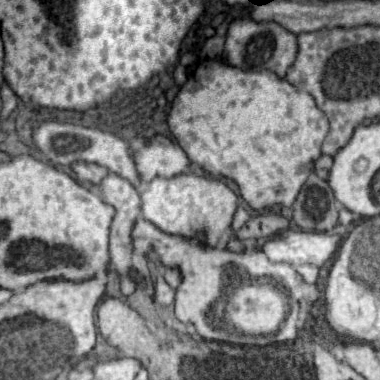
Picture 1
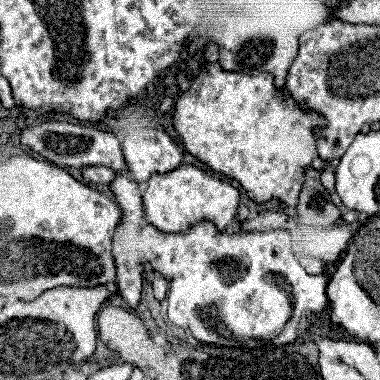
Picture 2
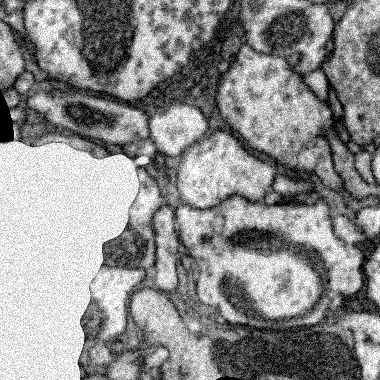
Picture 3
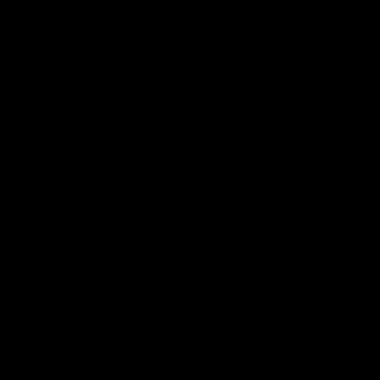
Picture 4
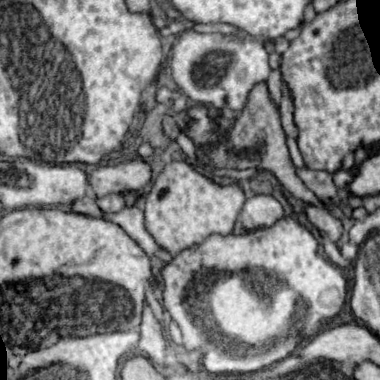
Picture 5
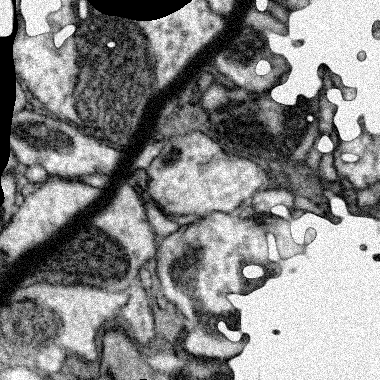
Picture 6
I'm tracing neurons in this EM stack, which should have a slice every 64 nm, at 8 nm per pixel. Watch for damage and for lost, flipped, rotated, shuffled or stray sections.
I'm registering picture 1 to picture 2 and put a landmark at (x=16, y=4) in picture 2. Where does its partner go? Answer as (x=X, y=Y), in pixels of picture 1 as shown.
(x=16, y=4)

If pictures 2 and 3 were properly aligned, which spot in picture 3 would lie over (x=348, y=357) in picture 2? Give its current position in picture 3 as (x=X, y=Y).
(x=378, y=336)

